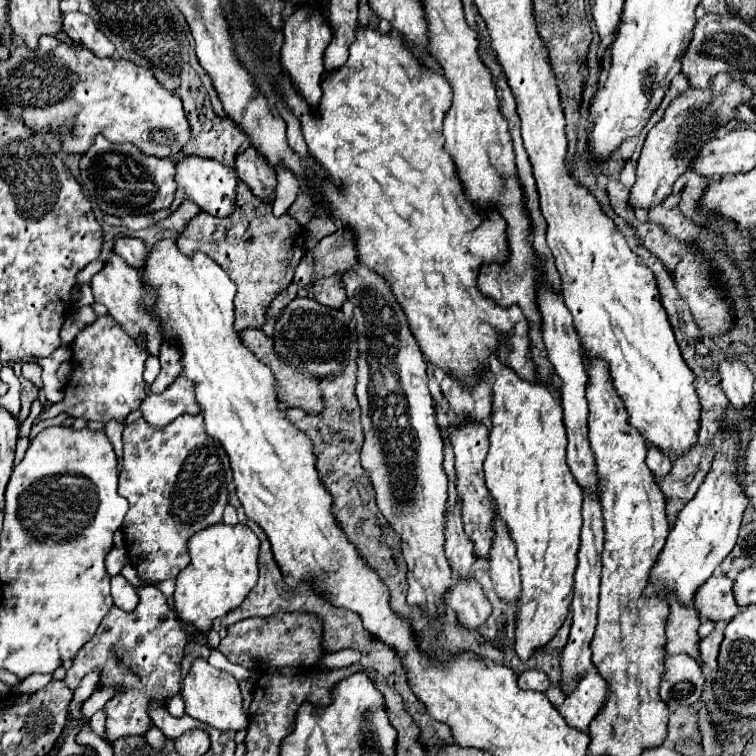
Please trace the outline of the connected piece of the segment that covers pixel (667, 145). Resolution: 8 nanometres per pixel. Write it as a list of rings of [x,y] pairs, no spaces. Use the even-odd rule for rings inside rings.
[[[716,74],[710,80],[708,90],[688,88],[682,96],[670,102],[664,118],[648,132],[642,154],[638,158],[636,184],[630,188],[630,204],[634,210],[650,210],[658,206],[666,196],[670,196],[674,182],[688,170],[692,158],[704,146],[704,142],[714,138],[714,132],[734,118],[738,104],[746,102],[752,90],[744,82],[734,82],[728,74]]]

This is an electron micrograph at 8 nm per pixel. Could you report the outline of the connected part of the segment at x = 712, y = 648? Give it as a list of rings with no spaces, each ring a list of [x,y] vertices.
[[[712,630],[706,638],[700,640],[700,662],[702,666],[708,666],[710,670],[716,670],[716,658],[718,658],[718,646],[722,642],[722,632]]]

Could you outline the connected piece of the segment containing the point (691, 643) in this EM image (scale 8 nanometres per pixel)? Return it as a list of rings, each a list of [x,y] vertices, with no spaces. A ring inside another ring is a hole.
[[[668,594],[668,604],[670,604],[670,626],[666,628],[668,632],[668,644],[666,648],[670,654],[688,654],[698,660],[698,626],[700,618],[698,612],[692,606],[682,606],[674,598],[674,594]]]

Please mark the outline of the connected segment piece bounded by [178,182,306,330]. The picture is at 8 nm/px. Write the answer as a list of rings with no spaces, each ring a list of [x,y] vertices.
[[[238,182],[236,190],[236,210],[228,218],[216,218],[208,212],[196,214],[178,238],[178,248],[184,254],[200,250],[218,262],[230,280],[238,286],[234,306],[236,306],[236,330],[260,328],[272,298],[282,292],[290,282],[296,266],[306,254],[304,228],[288,214],[276,218],[272,214],[272,204],[256,198],[252,190]]]

